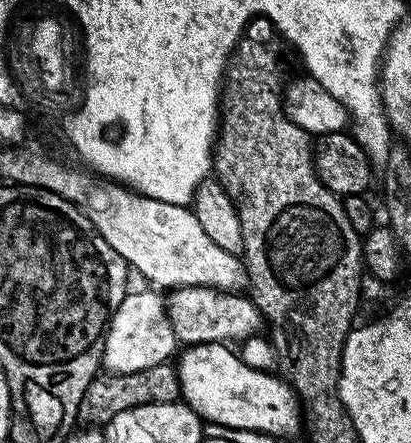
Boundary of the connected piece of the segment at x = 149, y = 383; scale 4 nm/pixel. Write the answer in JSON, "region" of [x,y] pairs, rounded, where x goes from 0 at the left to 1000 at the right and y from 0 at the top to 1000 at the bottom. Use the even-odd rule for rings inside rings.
{"region":[[[406,819],[360,828],[350,837],[319,842],[251,840],[204,883],[204,901],[195,901],[190,950],[209,964],[248,964],[294,932],[314,935],[319,923],[360,910],[418,910],[436,903],[443,876],[433,862],[433,835]]]}

